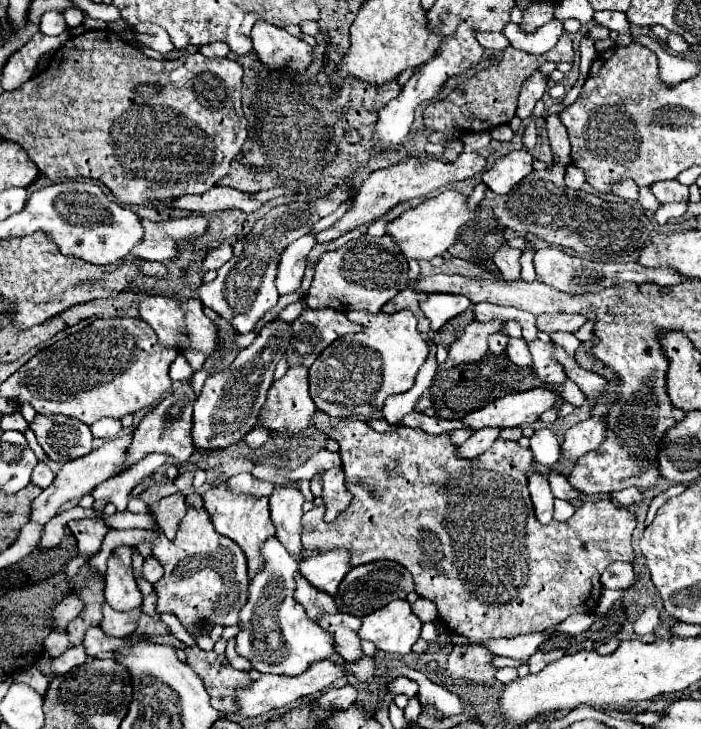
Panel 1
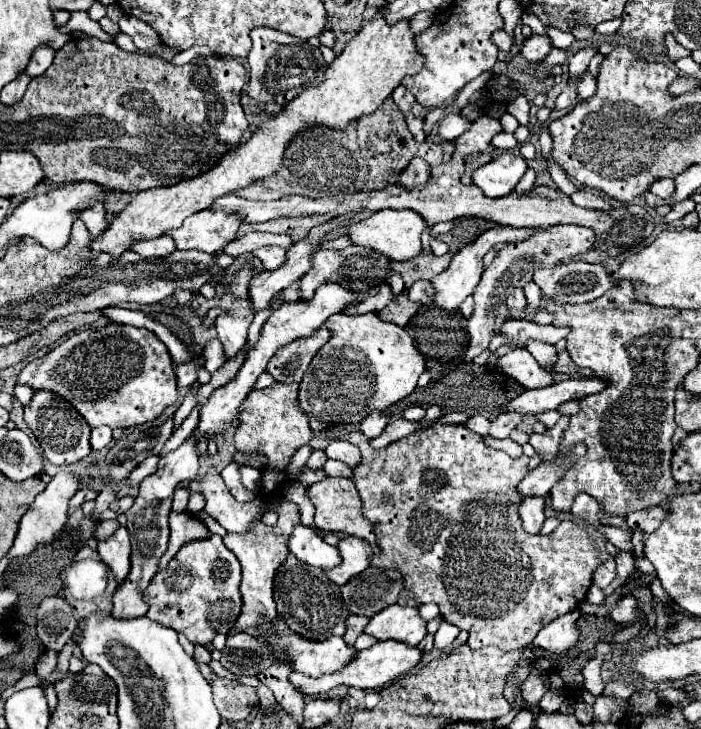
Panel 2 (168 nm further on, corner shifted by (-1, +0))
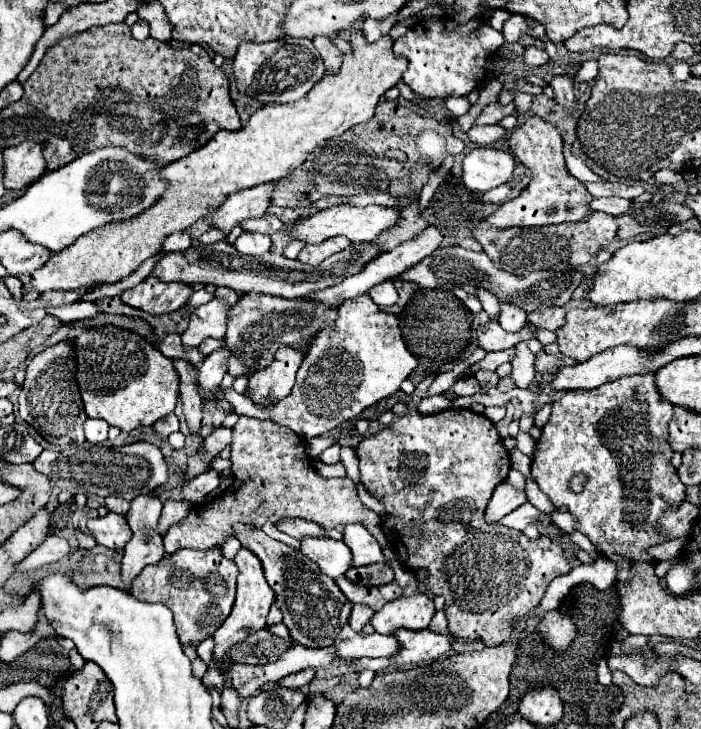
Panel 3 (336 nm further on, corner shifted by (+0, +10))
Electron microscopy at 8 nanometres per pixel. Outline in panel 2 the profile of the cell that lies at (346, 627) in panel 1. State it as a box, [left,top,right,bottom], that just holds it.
[343,614,369,646]

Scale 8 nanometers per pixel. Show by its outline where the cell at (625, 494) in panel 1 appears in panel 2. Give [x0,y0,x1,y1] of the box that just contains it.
[627,506,665,540]

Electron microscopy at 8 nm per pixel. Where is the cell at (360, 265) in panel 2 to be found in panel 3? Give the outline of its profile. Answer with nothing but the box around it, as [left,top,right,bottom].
[298,236,350,266]

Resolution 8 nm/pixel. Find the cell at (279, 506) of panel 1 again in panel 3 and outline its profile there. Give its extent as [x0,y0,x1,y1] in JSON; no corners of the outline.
[302,538,352,578]

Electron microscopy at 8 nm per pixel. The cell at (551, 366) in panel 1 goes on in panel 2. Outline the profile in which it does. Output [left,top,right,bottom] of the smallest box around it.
[497,348,555,388]

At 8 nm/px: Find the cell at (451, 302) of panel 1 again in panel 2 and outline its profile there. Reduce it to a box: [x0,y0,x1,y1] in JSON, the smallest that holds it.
[431,226,535,312]

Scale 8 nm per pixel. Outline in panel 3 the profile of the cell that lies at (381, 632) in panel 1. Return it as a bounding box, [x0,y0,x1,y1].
[370,594,434,634]

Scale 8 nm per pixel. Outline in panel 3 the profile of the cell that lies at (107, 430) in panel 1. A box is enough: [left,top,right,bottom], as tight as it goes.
[84,420,108,444]

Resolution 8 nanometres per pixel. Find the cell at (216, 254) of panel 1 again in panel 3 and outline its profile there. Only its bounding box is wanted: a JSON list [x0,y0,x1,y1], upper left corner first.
[242,214,278,236]

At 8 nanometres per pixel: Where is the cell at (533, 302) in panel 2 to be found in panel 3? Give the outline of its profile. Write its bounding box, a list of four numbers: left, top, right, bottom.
[528,308,564,332]

